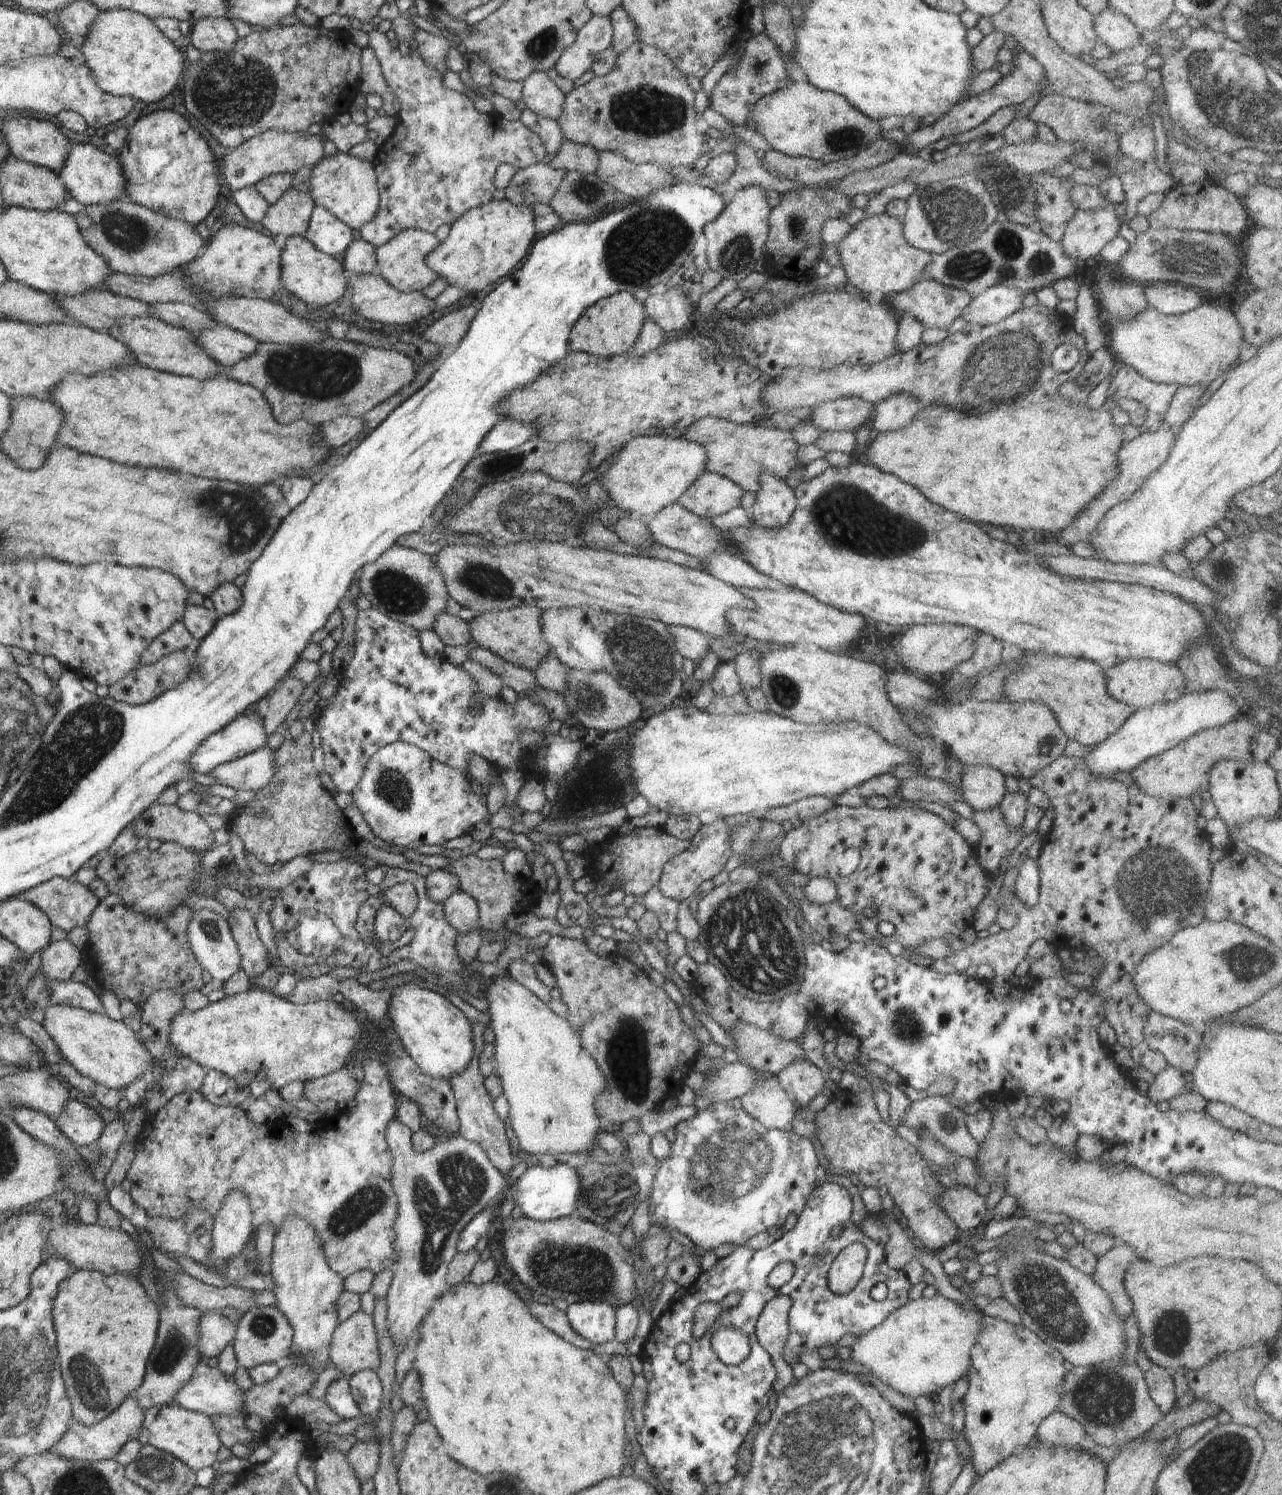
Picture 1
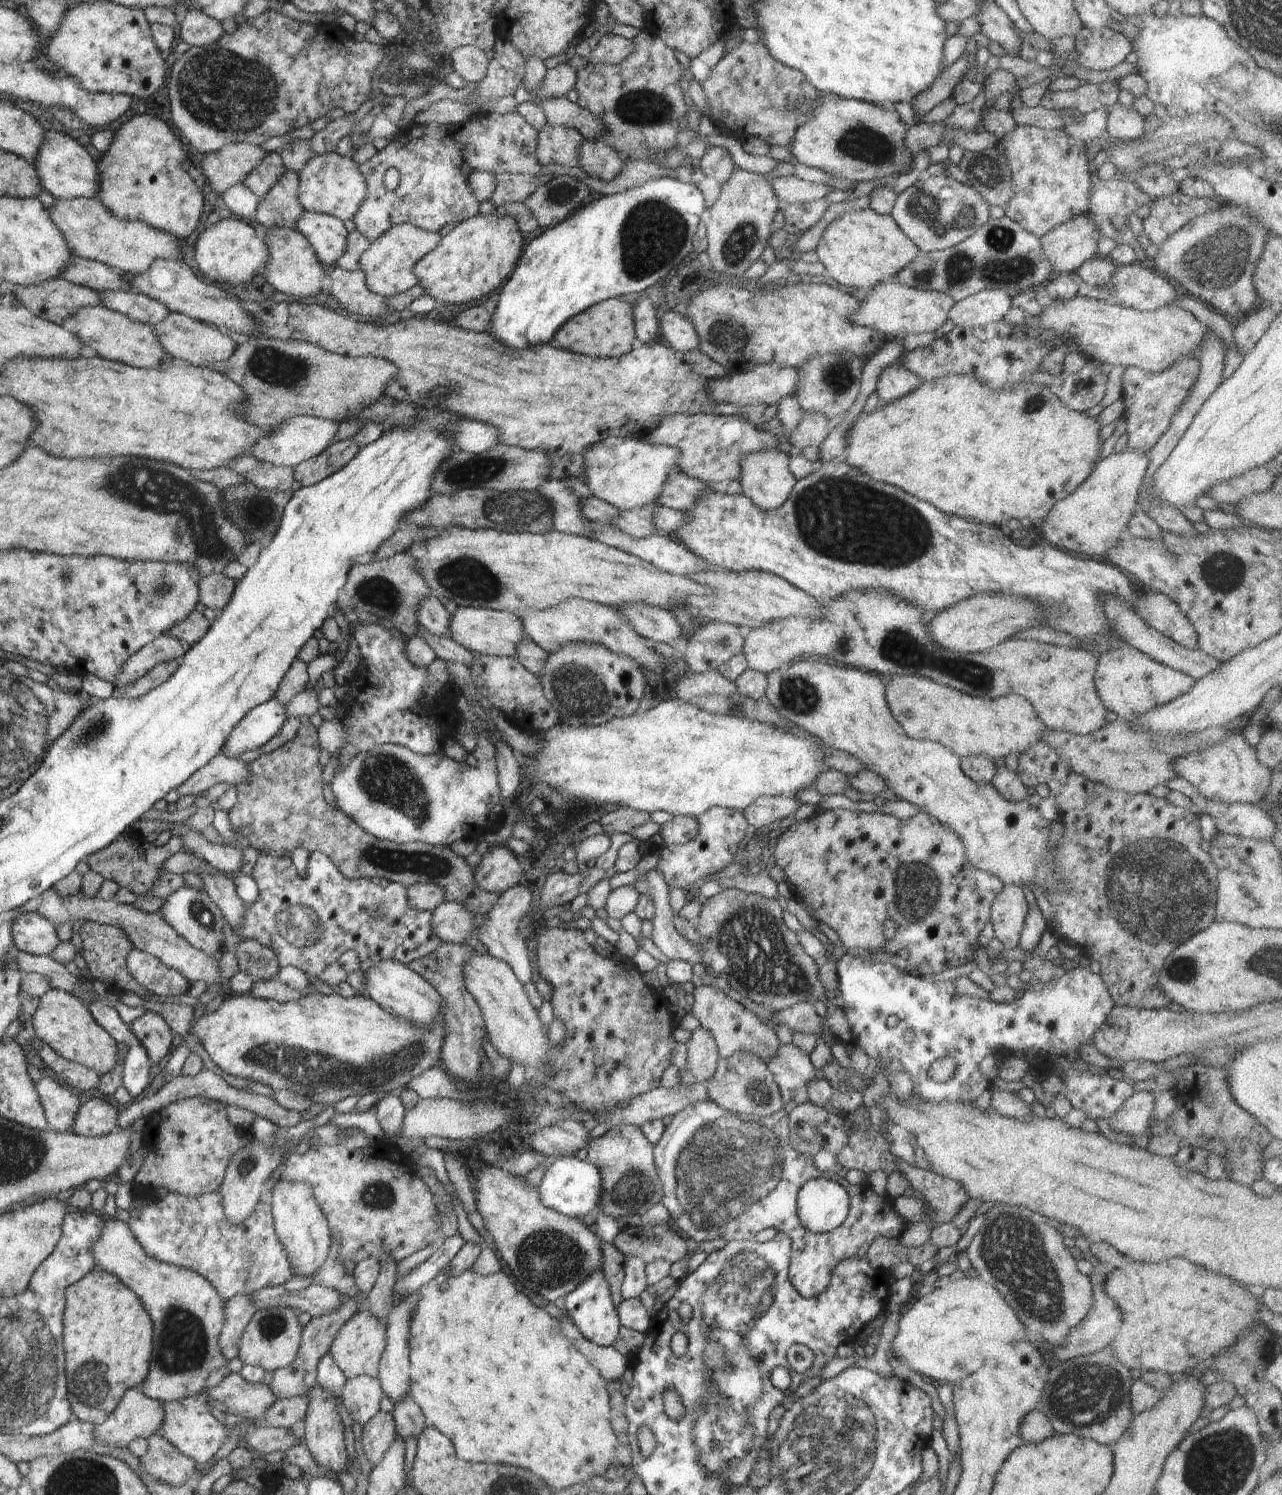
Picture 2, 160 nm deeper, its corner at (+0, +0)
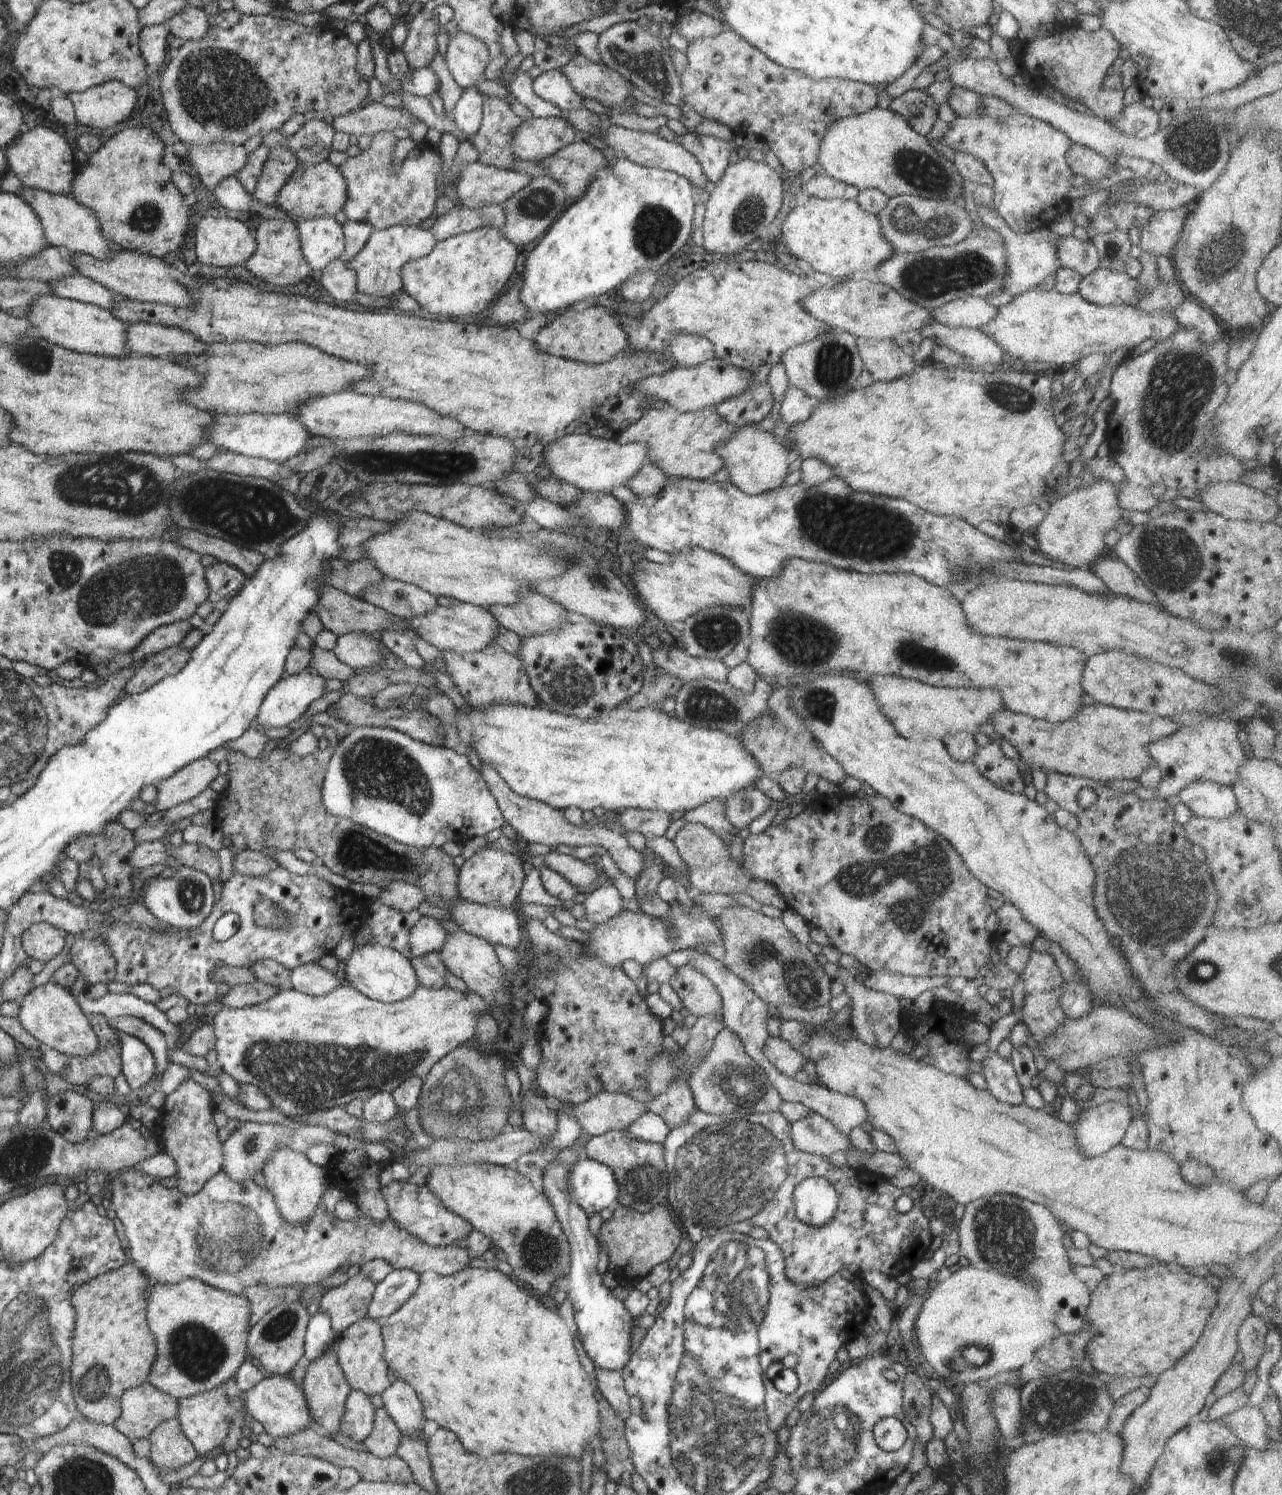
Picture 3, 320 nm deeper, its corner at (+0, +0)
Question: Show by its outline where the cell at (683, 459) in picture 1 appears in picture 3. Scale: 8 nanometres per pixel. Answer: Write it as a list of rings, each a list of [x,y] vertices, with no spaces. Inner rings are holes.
[[[572,433],[548,443],[543,450],[543,459],[556,479],[581,491],[610,493],[614,486],[625,485],[648,462],[647,452],[644,443],[620,444],[612,439]]]

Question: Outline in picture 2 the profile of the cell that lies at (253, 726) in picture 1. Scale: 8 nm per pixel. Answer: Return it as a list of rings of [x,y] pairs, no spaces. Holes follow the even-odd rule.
[[[276,697],[271,698],[269,701],[263,702],[261,705],[253,708],[233,729],[228,737],[228,740],[223,746],[222,753],[227,757],[238,756],[239,753],[246,752],[248,750],[256,750],[262,746],[268,745],[271,738],[274,738],[283,727],[286,716],[286,707],[284,703],[281,703]]]

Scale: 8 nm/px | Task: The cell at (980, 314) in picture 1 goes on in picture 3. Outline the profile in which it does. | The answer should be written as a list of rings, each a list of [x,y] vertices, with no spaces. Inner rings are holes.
[[[962,297],[930,309],[934,321],[952,327],[978,329],[995,317],[997,308],[988,303],[987,298]]]

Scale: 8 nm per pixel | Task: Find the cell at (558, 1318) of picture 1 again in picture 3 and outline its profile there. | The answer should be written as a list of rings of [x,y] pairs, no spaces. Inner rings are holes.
[[[595,1368],[595,1374],[597,1388],[600,1389],[607,1403],[610,1404],[615,1415],[625,1424],[631,1415],[631,1408],[621,1372]]]

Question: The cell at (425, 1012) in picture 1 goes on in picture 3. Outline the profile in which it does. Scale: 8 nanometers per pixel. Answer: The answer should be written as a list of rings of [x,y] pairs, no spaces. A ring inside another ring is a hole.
[[[363,943],[352,949],[345,960],[346,983],[350,983],[360,994],[383,1003],[393,1003],[409,997],[419,984],[412,963],[403,954],[381,944]]]

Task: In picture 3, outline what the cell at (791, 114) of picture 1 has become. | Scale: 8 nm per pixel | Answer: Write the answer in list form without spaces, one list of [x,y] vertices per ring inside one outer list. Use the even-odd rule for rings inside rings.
[[[876,106],[868,112],[836,121],[821,140],[817,162],[821,165],[822,172],[829,174],[832,178],[854,185],[860,191],[864,189],[879,190],[889,199],[908,195],[923,199],[942,198],[951,203],[956,203],[960,198],[964,200],[962,188],[967,183],[955,164],[935,151],[925,136],[914,132],[902,116],[888,108],[881,109]]]

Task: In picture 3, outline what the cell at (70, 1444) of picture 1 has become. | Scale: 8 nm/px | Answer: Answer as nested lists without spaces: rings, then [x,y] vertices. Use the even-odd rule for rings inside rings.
[[[146,1382],[124,1392],[121,1413],[113,1425],[133,1442],[147,1439],[160,1423],[177,1418],[177,1412],[177,1399]]]

